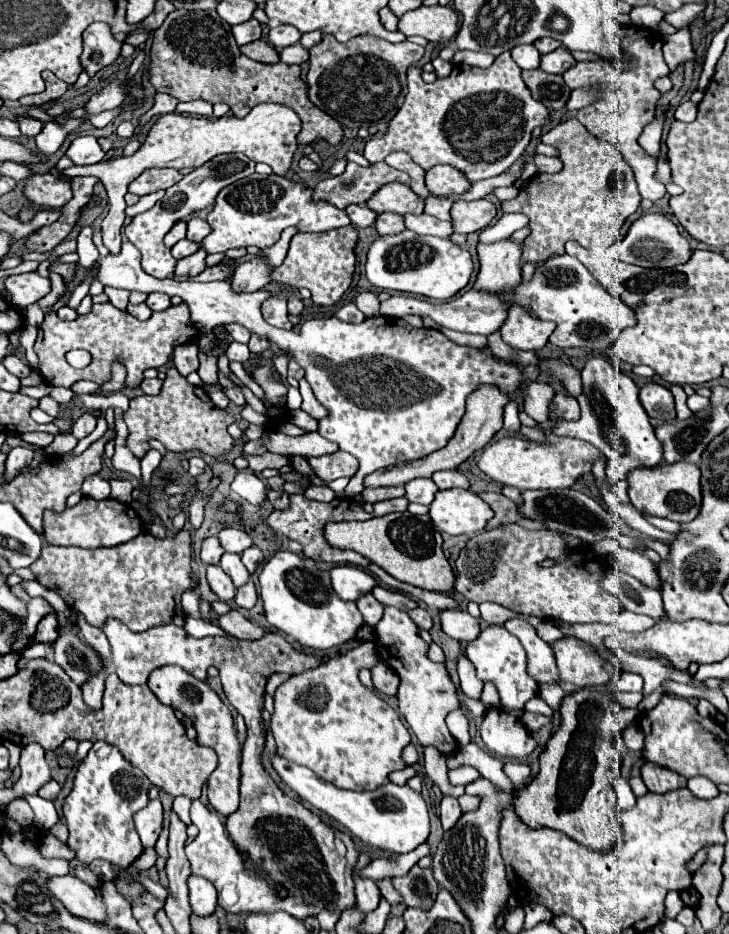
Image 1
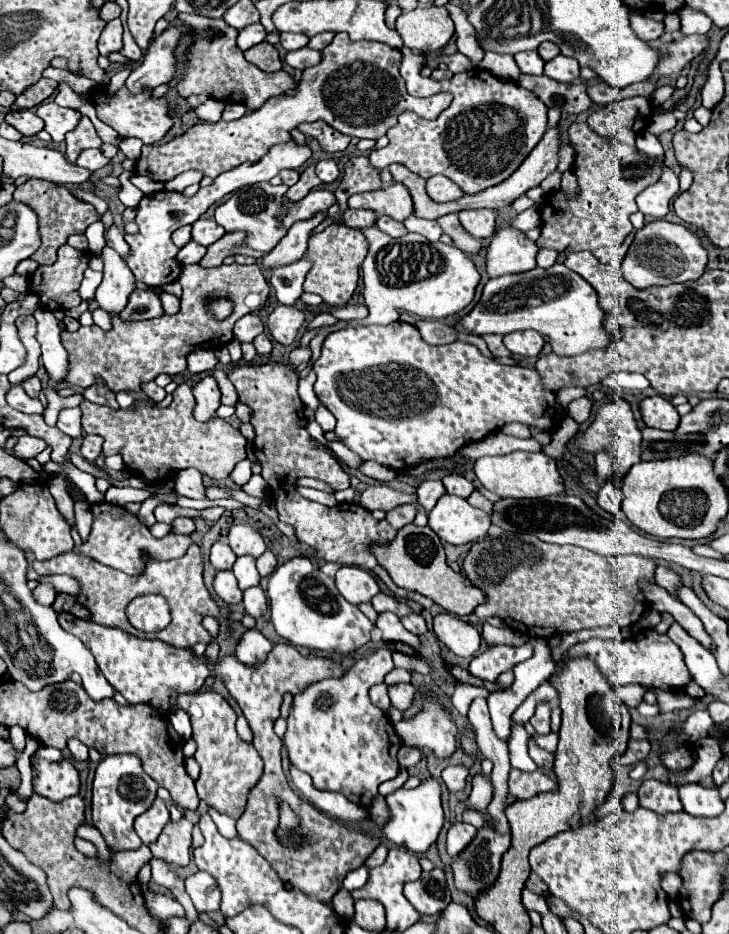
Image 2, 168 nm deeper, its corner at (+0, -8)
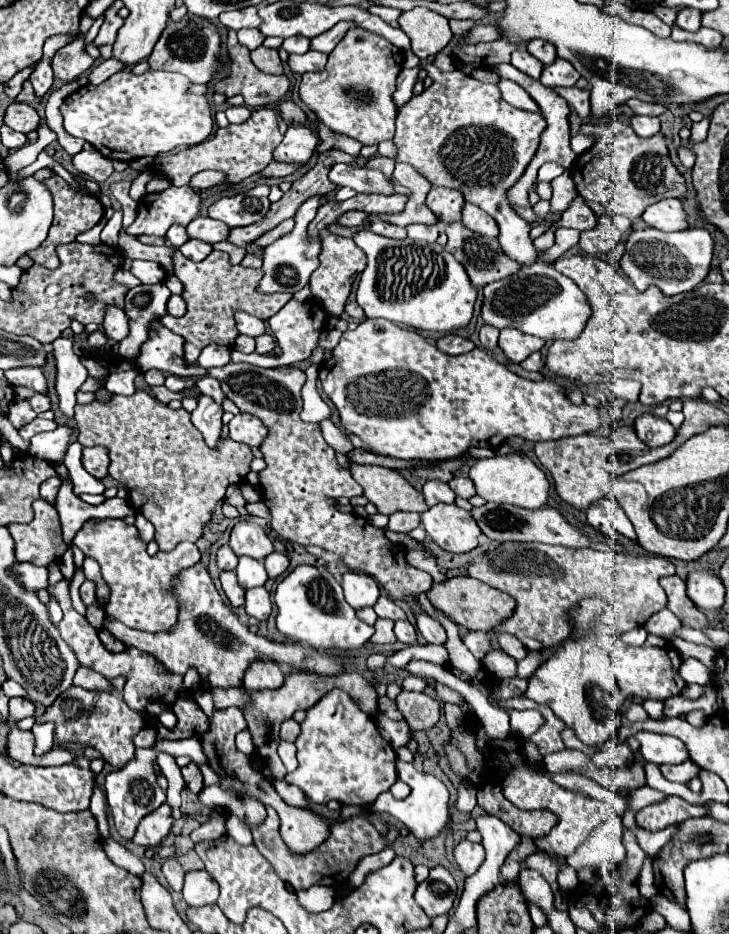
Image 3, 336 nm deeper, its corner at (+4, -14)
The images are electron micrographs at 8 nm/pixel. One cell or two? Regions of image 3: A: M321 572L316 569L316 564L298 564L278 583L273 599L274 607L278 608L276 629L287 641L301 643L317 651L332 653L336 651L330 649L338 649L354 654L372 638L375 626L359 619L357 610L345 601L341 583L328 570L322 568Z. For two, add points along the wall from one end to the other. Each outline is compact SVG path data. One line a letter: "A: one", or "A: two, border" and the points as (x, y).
A: one

